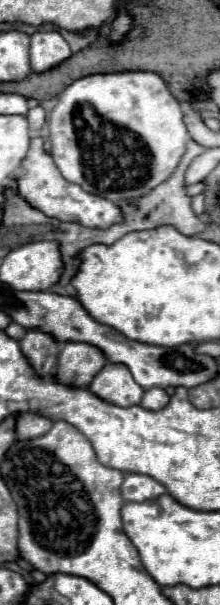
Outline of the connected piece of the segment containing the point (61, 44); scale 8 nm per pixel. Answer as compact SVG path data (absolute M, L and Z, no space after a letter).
M37 31L31 35L31 71L43 73L71 57L71 49L59 31Z

